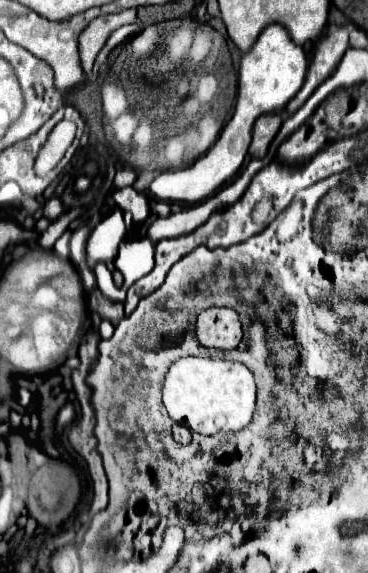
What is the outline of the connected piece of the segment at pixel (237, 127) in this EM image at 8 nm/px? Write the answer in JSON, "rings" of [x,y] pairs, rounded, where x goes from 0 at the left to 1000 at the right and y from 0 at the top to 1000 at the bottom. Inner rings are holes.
{"rings":[[[734,42],[701,63],[679,91],[658,98],[647,122],[647,175],[636,188],[630,209],[603,223],[592,244],[576,258],[549,269],[522,290],[451,297],[418,311],[408,321],[408,335],[435,349],[484,349],[505,356],[533,356],[576,342],[603,321],[630,314],[652,290],[663,286],[679,244],[685,220],[712,199],[750,199],[777,188],[777,182],[804,168],[821,154],[837,122],[837,105],[821,80],[799,77],[766,42]]]}

